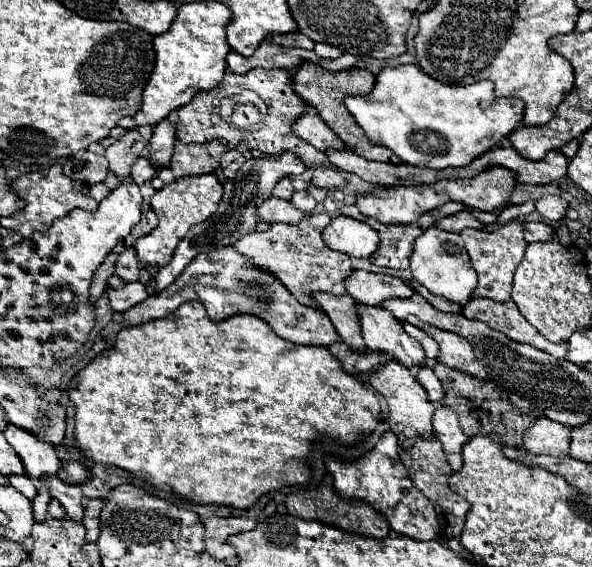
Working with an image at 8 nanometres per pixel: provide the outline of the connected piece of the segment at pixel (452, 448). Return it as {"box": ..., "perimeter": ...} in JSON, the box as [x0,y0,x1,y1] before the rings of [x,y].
{"box":[432,406,468,470],"perimeter":[[[440,406],[434,412],[432,426],[444,446],[444,454],[448,458],[448,464],[452,466],[452,470],[460,470],[462,468],[462,446],[468,442],[468,436],[460,428],[458,414],[452,408]]]}

